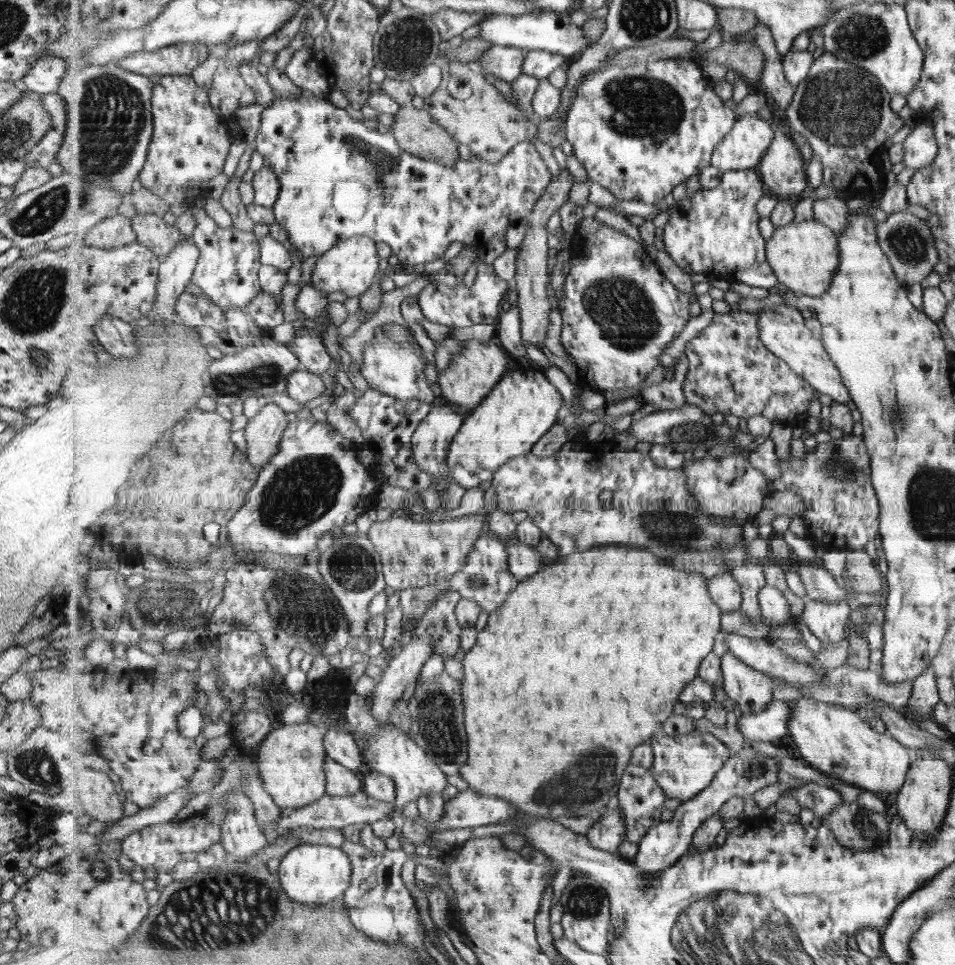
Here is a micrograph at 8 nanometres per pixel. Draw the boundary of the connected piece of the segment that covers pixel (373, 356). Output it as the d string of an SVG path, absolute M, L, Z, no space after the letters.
M383 324L376 328L373 338L364 344L359 372L371 390L384 392L399 400L424 400L432 403L436 396L427 384L425 368L427 356L415 340L411 328L401 324Z

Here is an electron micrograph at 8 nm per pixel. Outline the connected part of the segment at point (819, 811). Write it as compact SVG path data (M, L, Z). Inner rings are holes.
M805 783L799 788L789 790L785 797L793 797L801 804L801 807L807 808L815 815L815 824L822 824L827 815L831 815L839 804L843 804L843 796L833 787L826 788L815 783Z

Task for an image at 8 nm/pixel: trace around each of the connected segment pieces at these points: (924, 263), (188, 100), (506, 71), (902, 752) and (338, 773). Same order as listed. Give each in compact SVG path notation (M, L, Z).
M906 209L897 214L886 216L878 224L878 244L889 257L889 262L893 265L897 278L907 286L913 282L920 284L925 282L925 276L939 261L927 225L923 220L907 212Z
M169 75L158 79L152 96L154 133L147 162L138 185L167 203L191 204L207 192L210 180L225 168L231 150L226 120L219 120L209 102L207 88L199 86L191 75Z
M493 45L475 61L487 80L500 78L513 82L523 74L523 63L528 52L528 49L517 46Z
M796 695L792 698L789 735L812 768L861 790L898 797L912 766L909 750L888 732L875 732L851 707Z
M327 756L325 763L325 768L328 773L328 784L327 784L327 794L330 796L345 797L345 796L355 796L359 792L364 790L364 780L359 780L355 773L347 768L344 764L337 762L335 759Z

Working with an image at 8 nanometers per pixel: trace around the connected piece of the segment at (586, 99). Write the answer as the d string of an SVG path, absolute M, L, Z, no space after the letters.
M679 58L657 59L657 61L651 61L650 63L634 64L626 67L614 66L603 70L603 72L593 71L580 84L574 104L569 111L566 120L567 149L573 151L576 157L584 164L592 183L597 182L601 186L608 188L621 200L642 201L649 206L655 206L669 192L673 192L675 186L683 184L692 176L701 174L703 168L707 168L712 164L713 153L736 124L738 115L733 112L733 108L725 106L724 99L715 92L713 85L713 81L703 74L701 63L693 64L693 62L685 62L685 60L682 62Z

